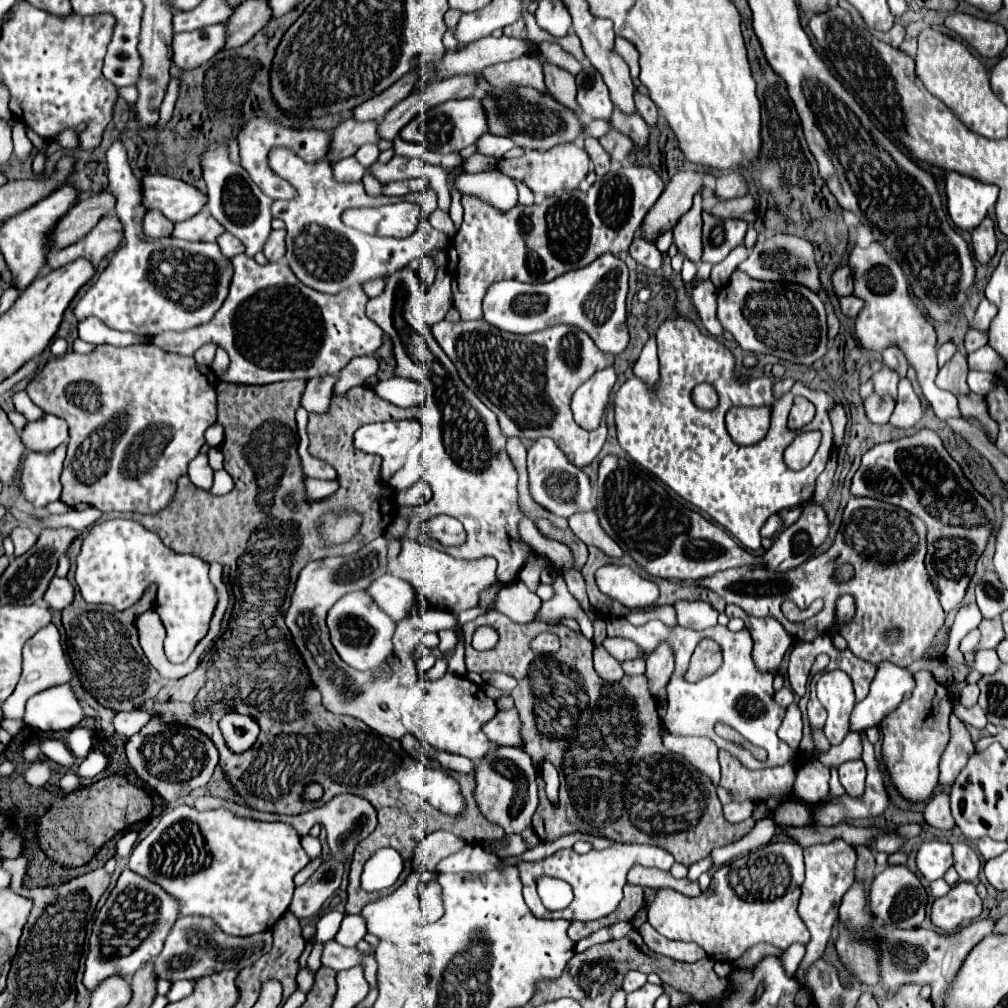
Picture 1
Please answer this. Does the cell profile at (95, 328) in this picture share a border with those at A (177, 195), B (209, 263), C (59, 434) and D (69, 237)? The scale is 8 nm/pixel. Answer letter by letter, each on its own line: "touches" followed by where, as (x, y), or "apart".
A: apart
B: touches (113, 328)
C: apart
D: apart

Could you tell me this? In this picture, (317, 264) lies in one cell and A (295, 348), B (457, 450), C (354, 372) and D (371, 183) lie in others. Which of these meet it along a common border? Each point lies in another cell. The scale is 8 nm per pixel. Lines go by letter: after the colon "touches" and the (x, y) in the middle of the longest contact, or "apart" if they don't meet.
A: touches (314, 288)
B: touches (396, 270)
C: apart
D: touches (366, 191)

